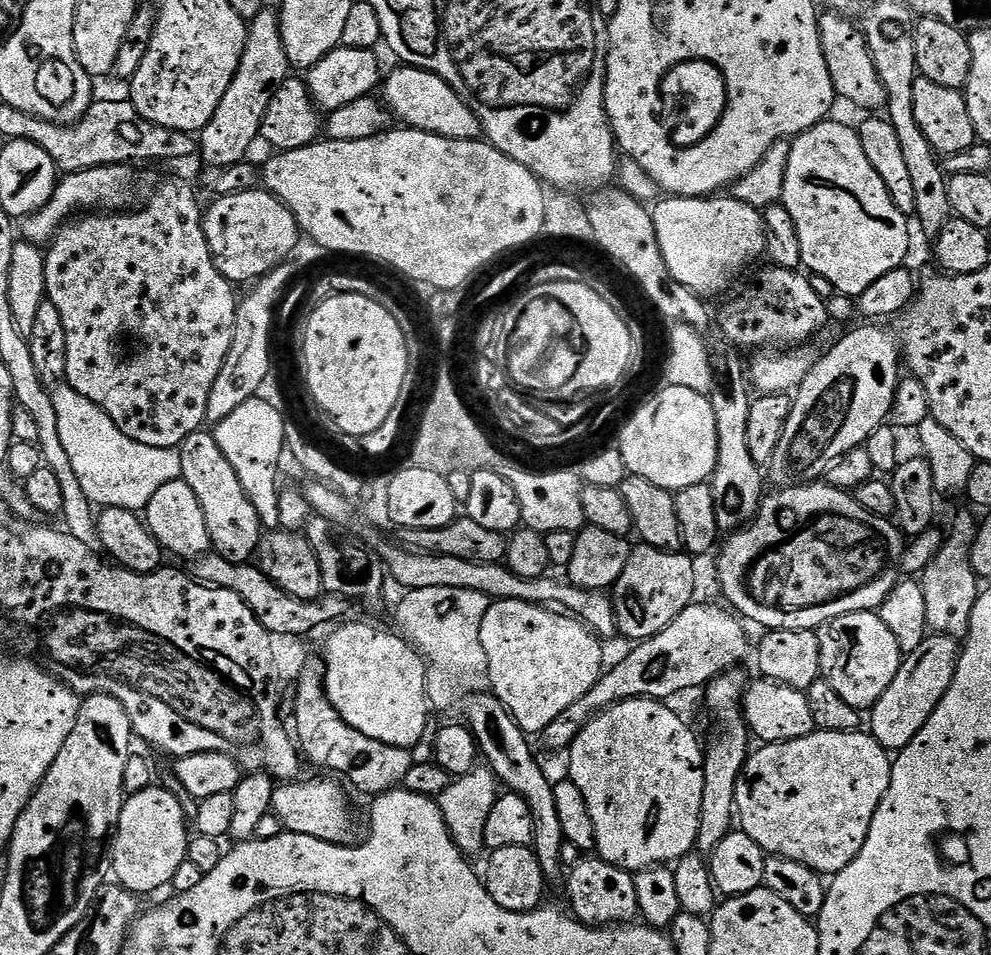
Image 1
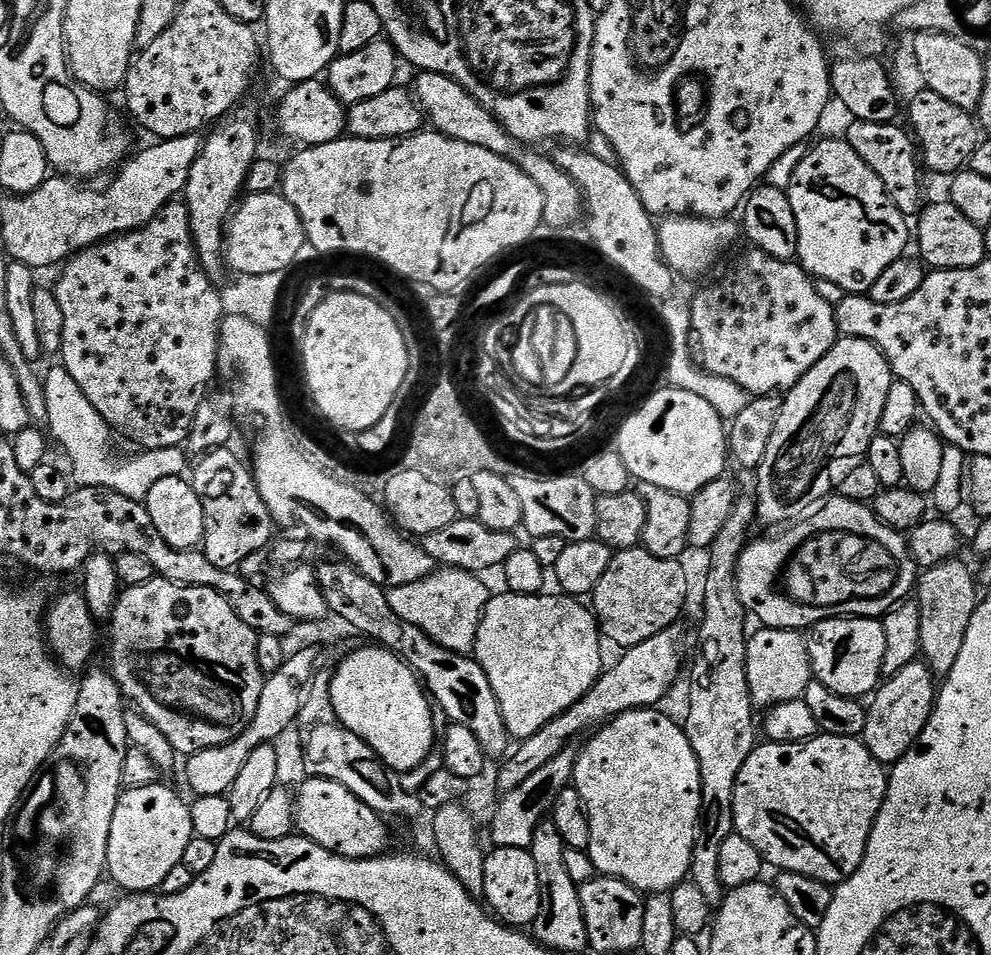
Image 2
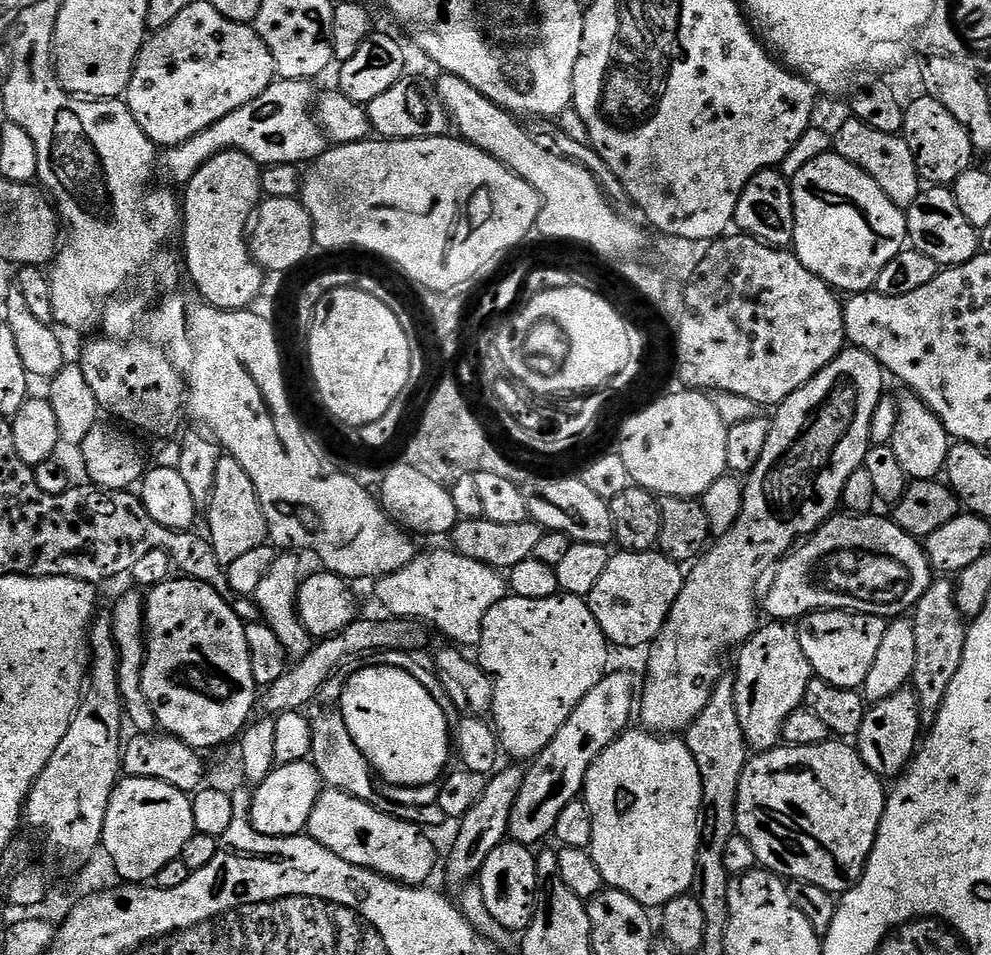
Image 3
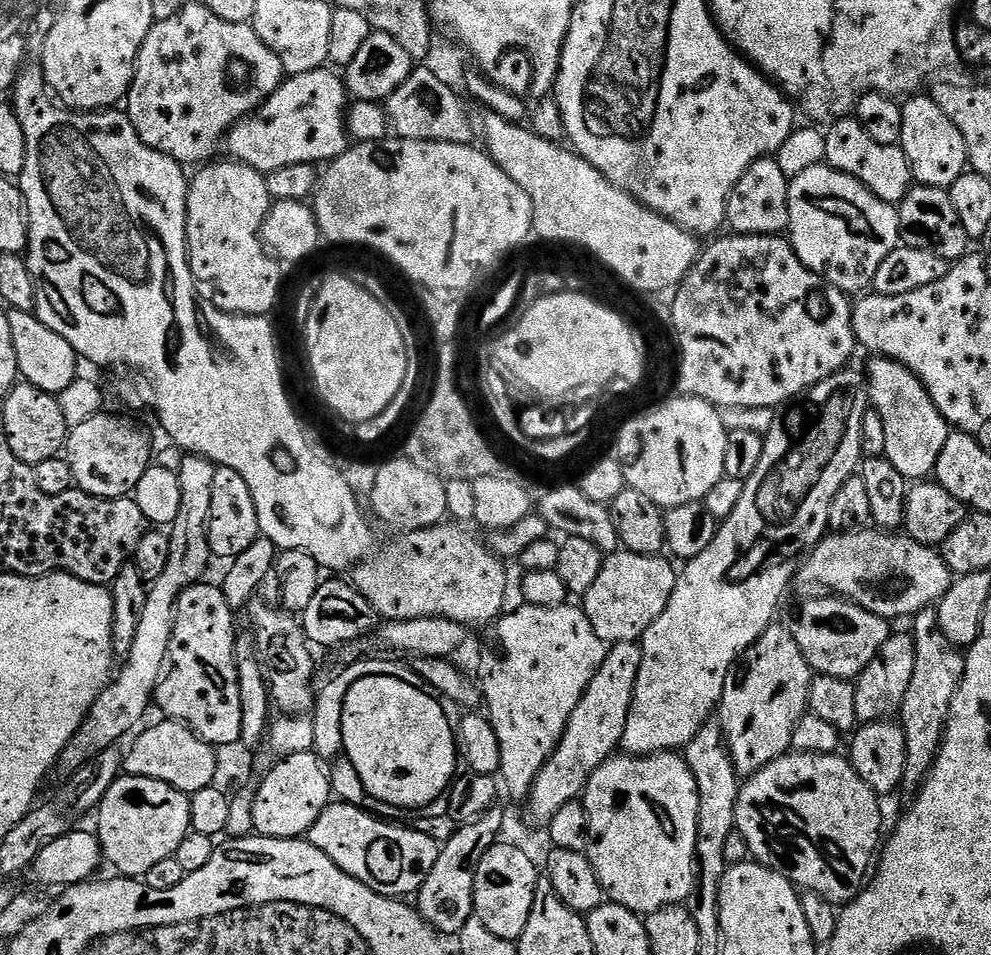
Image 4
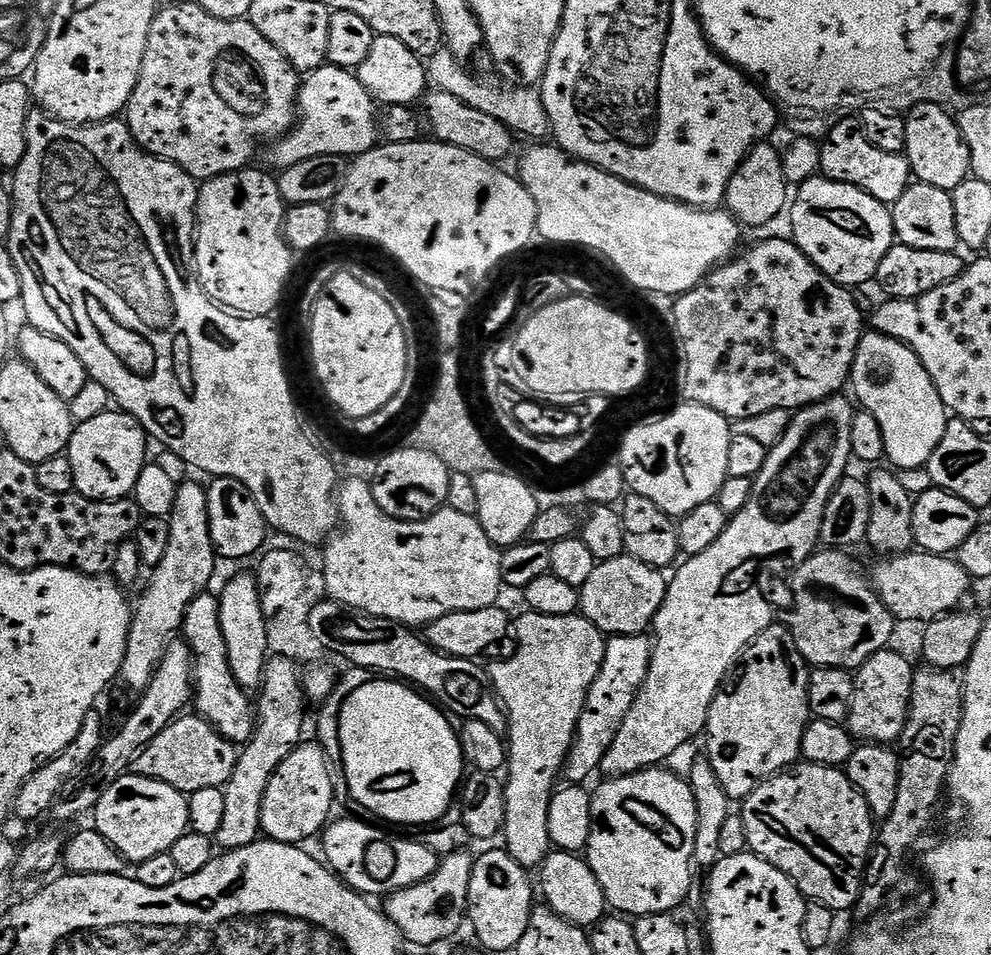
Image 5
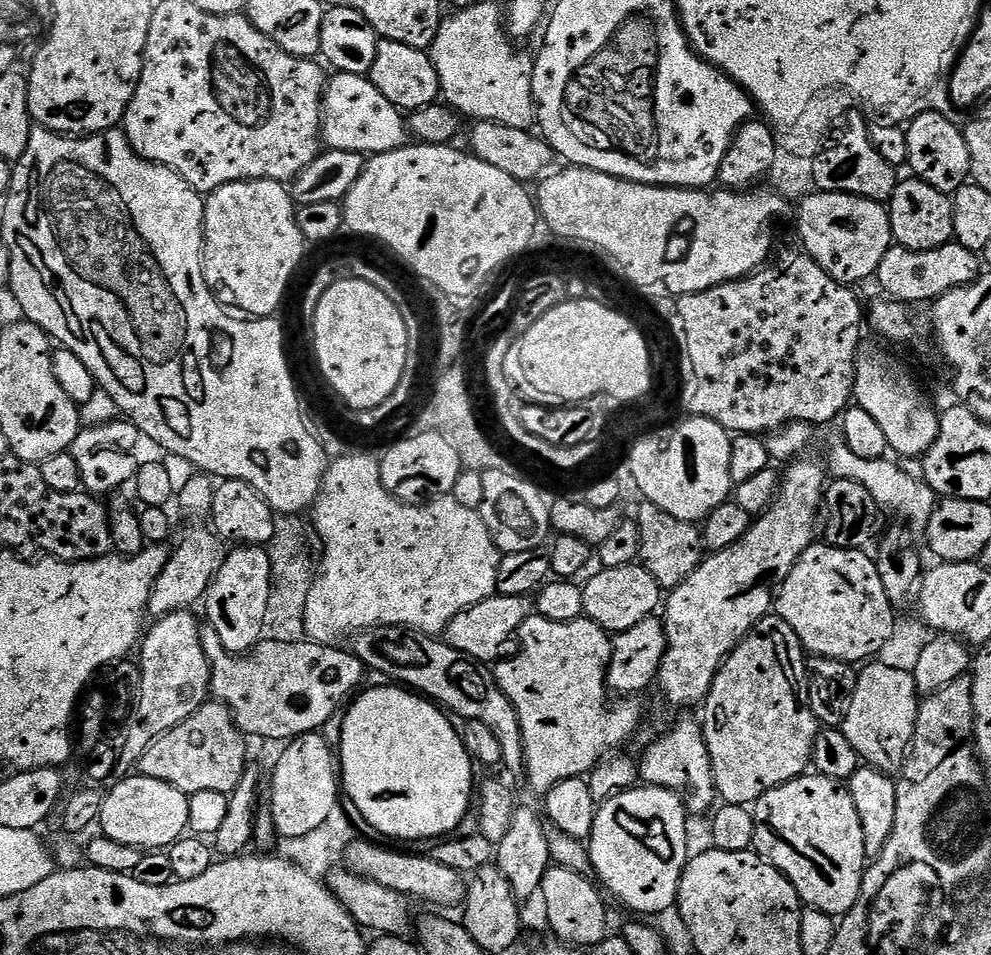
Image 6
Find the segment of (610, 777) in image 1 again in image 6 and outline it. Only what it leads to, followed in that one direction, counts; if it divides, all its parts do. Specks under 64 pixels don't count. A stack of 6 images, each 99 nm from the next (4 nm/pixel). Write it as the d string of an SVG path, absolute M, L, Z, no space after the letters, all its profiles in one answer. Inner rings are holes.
M657 784L628 787L615 795L609 795L597 807L594 830L586 841L592 872L606 892L608 887L607 895L617 896L632 914L643 914L648 918L656 918L652 916L666 911L668 907L671 909L676 903L680 879L690 859L688 819L690 813L685 797L679 792L671 792L668 788L659 788Z

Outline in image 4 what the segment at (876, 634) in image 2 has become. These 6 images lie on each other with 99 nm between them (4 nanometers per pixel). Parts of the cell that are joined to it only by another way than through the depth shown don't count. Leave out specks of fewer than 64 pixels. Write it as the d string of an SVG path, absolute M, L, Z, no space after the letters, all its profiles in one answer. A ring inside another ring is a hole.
M820 594L817 600L808 600L800 608L800 617L791 625L794 642L806 658L813 673L855 681L866 666L882 650L882 642L890 635L889 621L868 612L862 606L835 594Z

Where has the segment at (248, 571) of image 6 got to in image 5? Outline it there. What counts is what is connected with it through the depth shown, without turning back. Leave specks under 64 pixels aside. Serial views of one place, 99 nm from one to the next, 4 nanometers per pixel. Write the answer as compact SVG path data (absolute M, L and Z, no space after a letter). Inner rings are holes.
M252 574L234 577L221 592L218 592L218 599L220 601L219 618L222 626L222 638L226 638L226 654L230 662L230 670L241 688L245 690L259 689L270 651L267 644L269 619L263 614L257 577Z

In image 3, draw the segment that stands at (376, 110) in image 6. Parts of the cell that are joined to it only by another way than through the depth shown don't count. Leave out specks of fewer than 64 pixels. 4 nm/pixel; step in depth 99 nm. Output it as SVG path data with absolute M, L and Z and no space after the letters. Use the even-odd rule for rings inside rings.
M273 80L271 86L262 90L254 102L238 106L234 114L218 118L214 126L206 126L194 138L182 142L173 148L163 149L158 164L164 172L179 186L186 186L210 158L223 152L244 152L261 166L269 164L307 165L316 160L326 150L324 132L318 126L314 115L314 87L310 80Z

